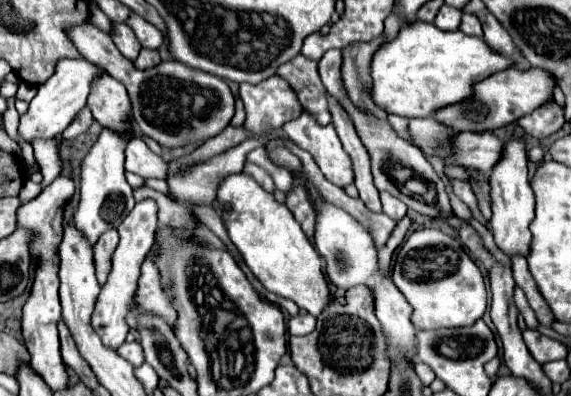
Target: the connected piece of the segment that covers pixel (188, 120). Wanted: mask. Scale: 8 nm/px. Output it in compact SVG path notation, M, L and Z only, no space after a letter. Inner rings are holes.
M89 21L85 25L73 27L69 35L87 61L101 65L109 75L127 87L133 107L133 121L161 147L175 149L191 143L203 143L229 125L235 113L235 103L231 89L223 79L193 71L191 67L185 67L177 61L161 61L149 69L137 69L133 67L133 61L121 57L109 35L99 31Z

